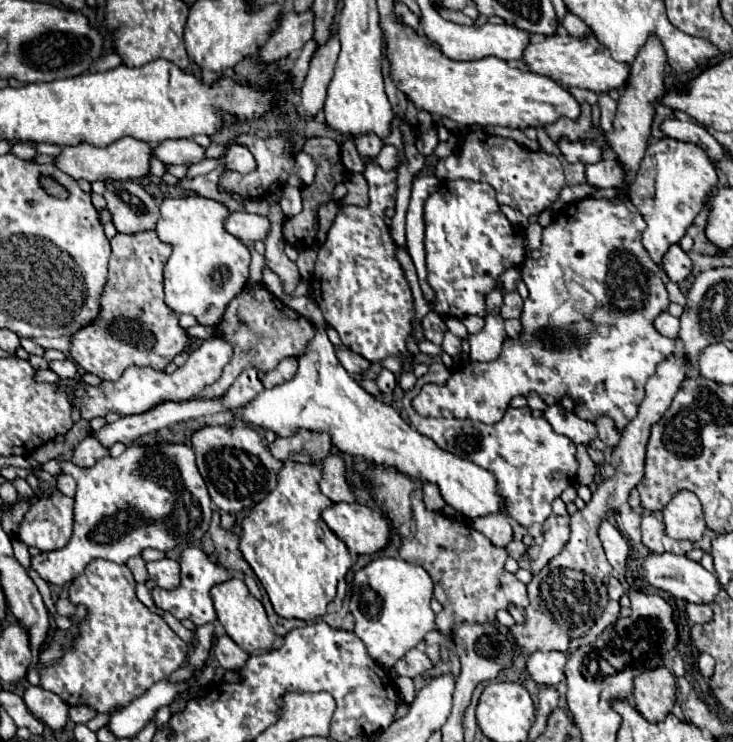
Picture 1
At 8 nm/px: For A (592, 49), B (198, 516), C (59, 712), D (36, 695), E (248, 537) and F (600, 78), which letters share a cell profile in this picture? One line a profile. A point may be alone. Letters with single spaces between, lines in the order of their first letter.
A F
B
C D
E

